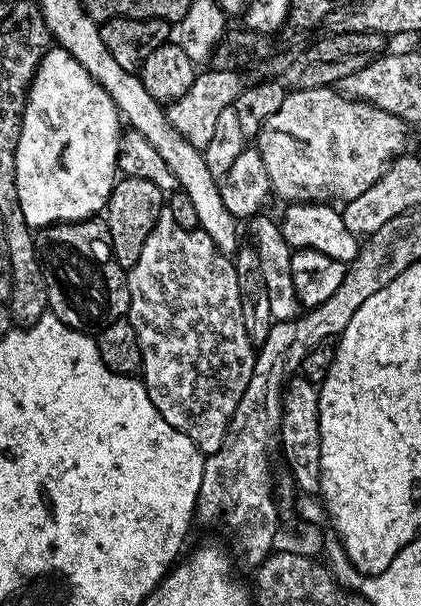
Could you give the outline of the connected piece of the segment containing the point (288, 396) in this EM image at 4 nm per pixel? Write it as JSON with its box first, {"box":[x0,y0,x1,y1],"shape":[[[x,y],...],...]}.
{"box":[278,376,321,495],"shape":[[[302,376],[286,383],[283,392],[283,415],[278,441],[283,446],[286,471],[304,495],[318,495],[321,488],[321,424],[319,423],[319,387]]]}

